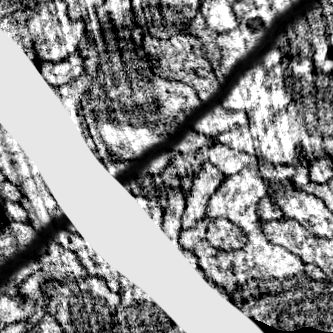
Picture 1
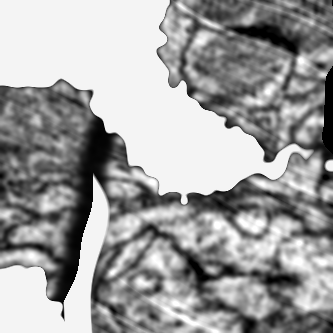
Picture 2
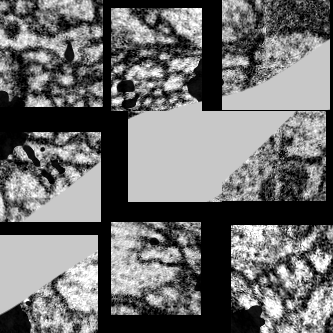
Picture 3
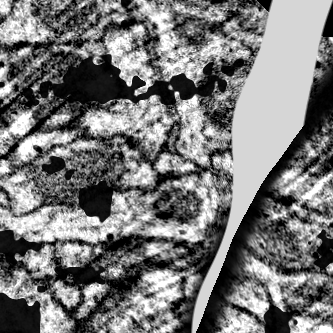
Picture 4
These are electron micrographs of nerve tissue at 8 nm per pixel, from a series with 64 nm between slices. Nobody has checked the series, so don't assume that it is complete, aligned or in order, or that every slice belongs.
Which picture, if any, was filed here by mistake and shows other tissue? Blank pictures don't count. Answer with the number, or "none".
3

